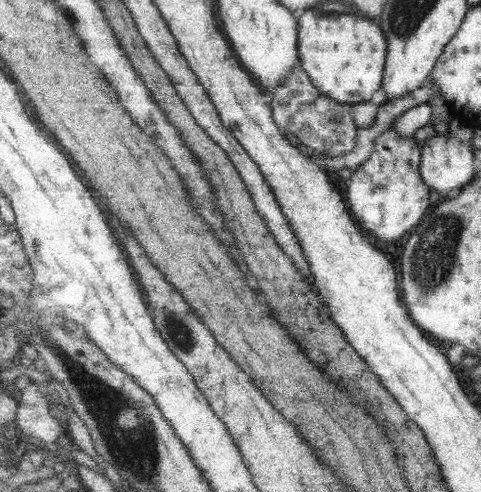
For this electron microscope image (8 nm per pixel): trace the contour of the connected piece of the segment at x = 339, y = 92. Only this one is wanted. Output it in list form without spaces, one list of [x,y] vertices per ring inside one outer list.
[[[315,9],[299,13],[298,22],[300,64],[324,95],[341,105],[352,106],[369,102],[383,88],[388,39],[379,22],[357,12],[315,12]]]

